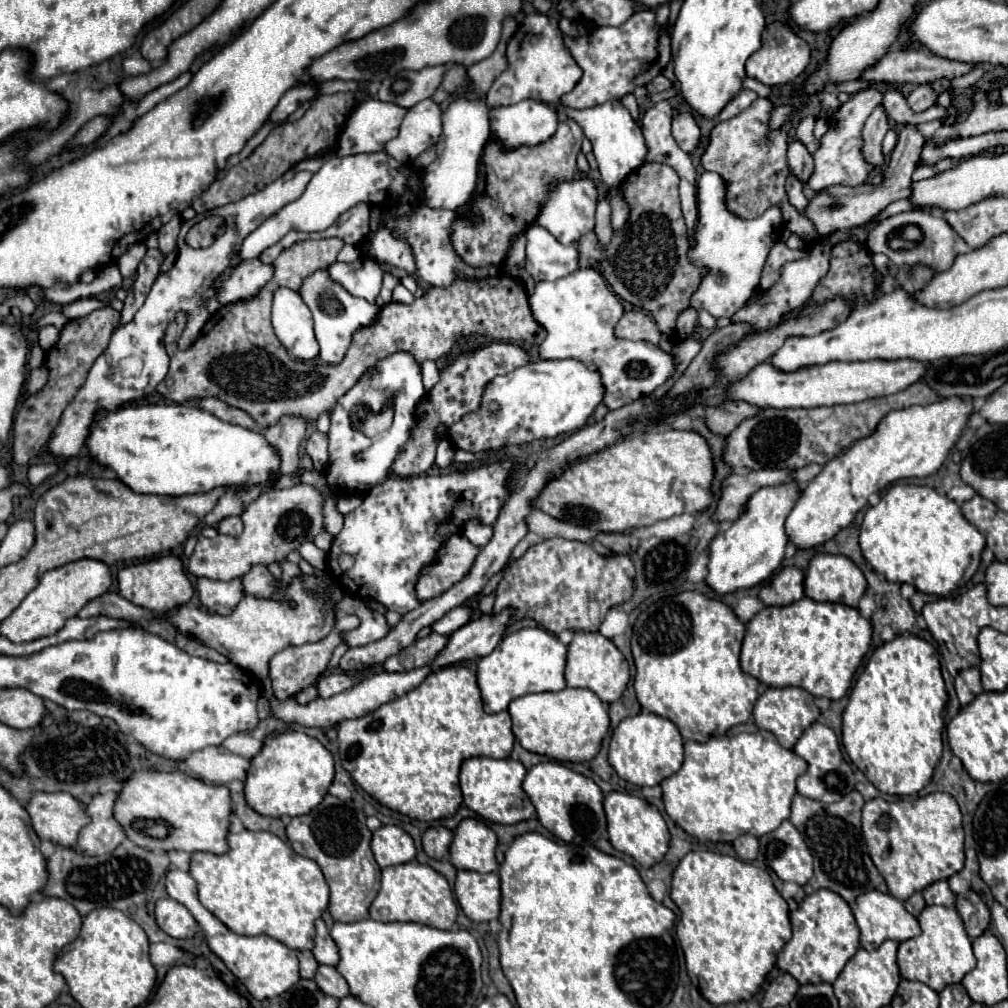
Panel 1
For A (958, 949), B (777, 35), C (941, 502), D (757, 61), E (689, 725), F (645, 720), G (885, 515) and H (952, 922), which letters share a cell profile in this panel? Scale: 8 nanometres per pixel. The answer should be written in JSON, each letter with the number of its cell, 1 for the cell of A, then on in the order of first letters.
{"A":1,"B":2,"C":3,"D":2,"E":4,"F":5,"G":3,"H":1}

